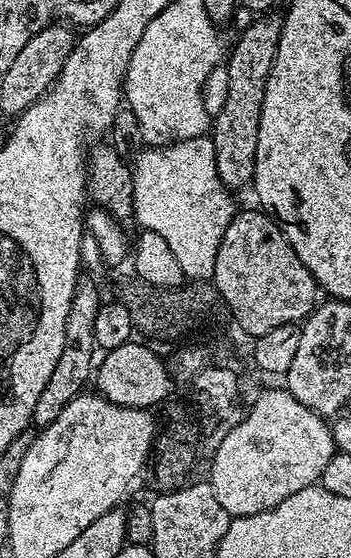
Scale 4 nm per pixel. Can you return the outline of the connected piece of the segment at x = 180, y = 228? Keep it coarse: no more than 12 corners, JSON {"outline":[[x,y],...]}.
{"outline":[[208,134],[146,146],[133,219],[212,280],[235,214]]}

